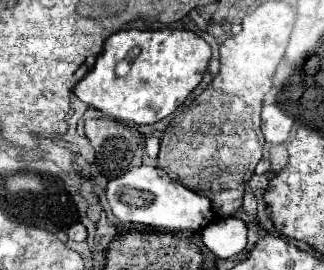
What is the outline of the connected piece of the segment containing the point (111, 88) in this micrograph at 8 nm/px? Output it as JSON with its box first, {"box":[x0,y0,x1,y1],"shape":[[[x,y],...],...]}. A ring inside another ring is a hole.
{"box":[75,30,211,124],"shape":[[[119,30],[105,40],[103,52],[99,54],[95,66],[85,74],[85,78],[75,86],[75,96],[87,106],[101,110],[105,116],[133,122],[133,124],[155,124],[169,114],[173,114],[185,98],[199,86],[211,60],[211,46],[191,30]],[[133,48],[139,48],[139,72],[135,68],[135,58],[127,76],[119,78],[115,74],[117,62],[125,60]],[[153,54],[153,72],[143,66],[143,56]]]}

